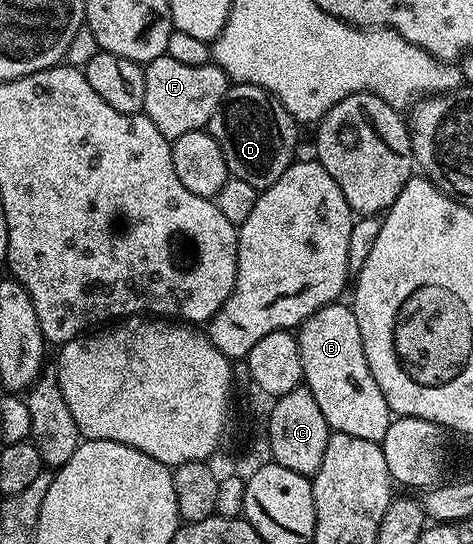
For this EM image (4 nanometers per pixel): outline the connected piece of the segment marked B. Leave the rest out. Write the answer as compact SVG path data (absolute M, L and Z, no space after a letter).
M344 301L327 303L306 317L295 336L302 353L304 383L314 393L314 401L318 401L318 409L322 409L329 428L335 433L350 433L350 437L381 444L394 416L386 397L382 397L382 389L378 389L378 381L374 381L374 373L370 373L362 333L351 306Z

